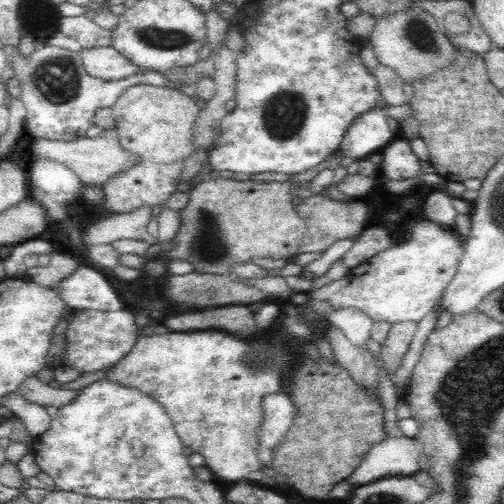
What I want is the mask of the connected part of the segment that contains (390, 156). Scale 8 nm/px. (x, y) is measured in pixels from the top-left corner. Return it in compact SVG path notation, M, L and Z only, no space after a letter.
M403 136L395 138L381 150L382 161L379 173L392 180L406 178L421 178L426 180L426 173L420 169L420 159L410 149L408 141Z

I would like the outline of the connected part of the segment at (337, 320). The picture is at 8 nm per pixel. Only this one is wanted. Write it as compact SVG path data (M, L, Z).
M352 307L336 309L327 318L330 324L340 327L354 345L365 346L366 339L371 336L371 320Z

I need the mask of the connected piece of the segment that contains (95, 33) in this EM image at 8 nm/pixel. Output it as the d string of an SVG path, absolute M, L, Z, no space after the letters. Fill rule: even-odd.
M84 15L62 17L59 31L76 39L81 48L98 48L112 44L111 31L98 26Z

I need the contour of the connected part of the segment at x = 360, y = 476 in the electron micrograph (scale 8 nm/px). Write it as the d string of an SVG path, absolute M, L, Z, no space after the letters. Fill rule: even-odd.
M387 436L373 444L363 461L346 479L353 487L384 477L412 475L421 470L420 445L413 437Z

